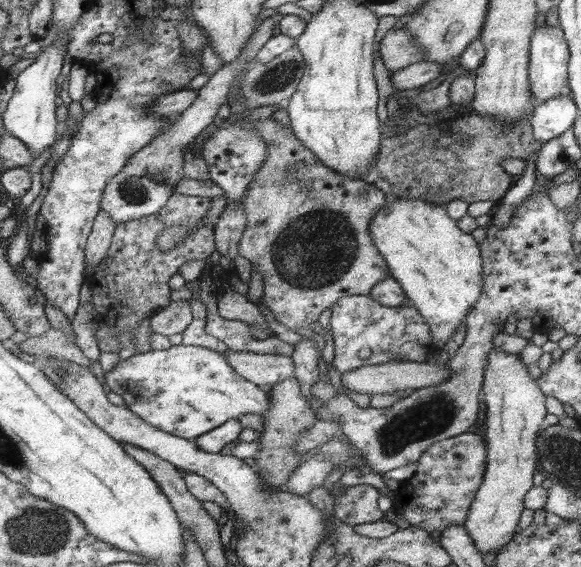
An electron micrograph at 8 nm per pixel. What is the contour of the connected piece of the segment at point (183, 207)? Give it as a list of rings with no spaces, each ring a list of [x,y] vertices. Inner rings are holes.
[[[174,193],[158,214],[116,224],[112,244],[107,256],[96,264],[89,283],[92,286],[92,307],[96,322],[96,335],[101,351],[119,352],[117,337],[123,328],[134,328],[133,340],[136,353],[151,350],[150,334],[154,331],[148,320],[169,304],[171,288],[167,280],[179,272],[179,268],[192,260],[208,261],[216,251],[215,224],[202,223],[212,200],[200,196]],[[172,226],[194,226],[191,238],[179,242],[175,248],[162,251],[157,244],[158,235]]]

